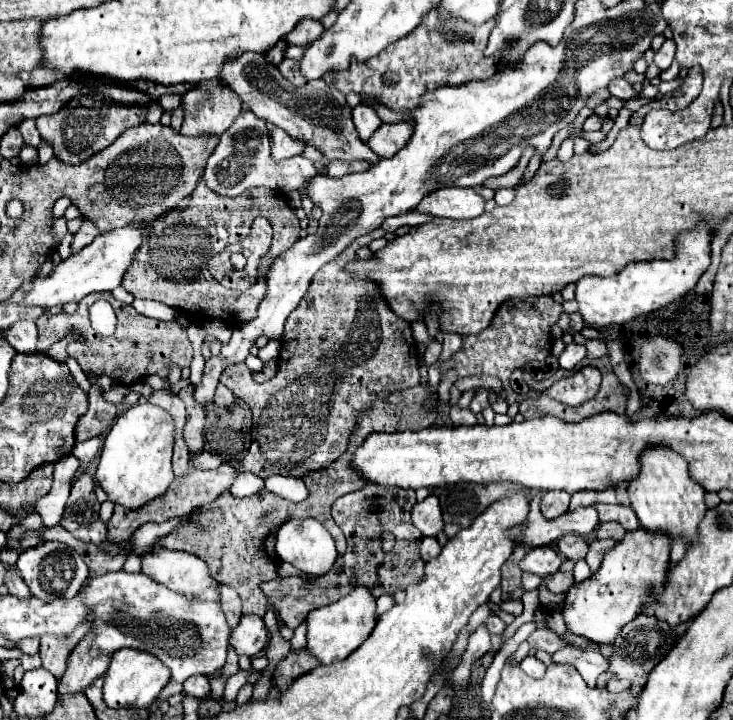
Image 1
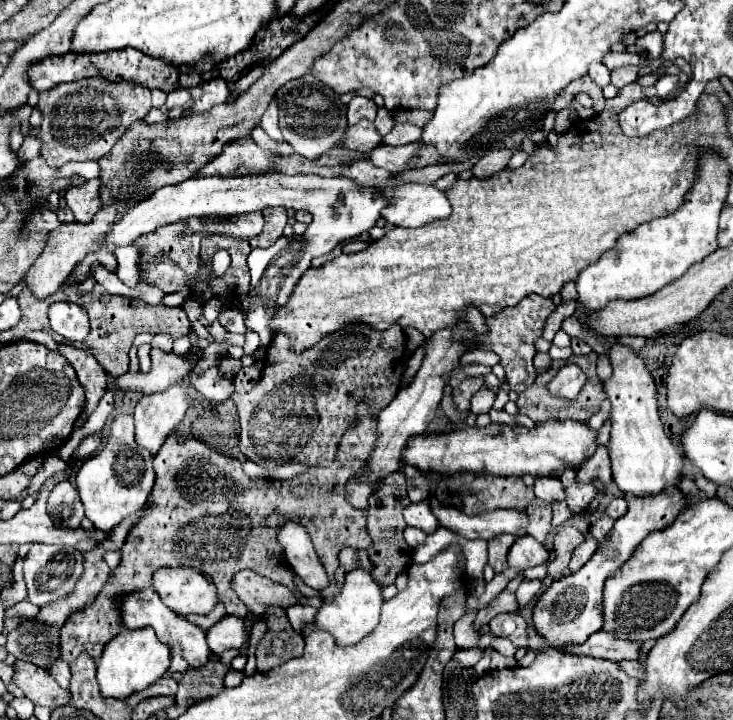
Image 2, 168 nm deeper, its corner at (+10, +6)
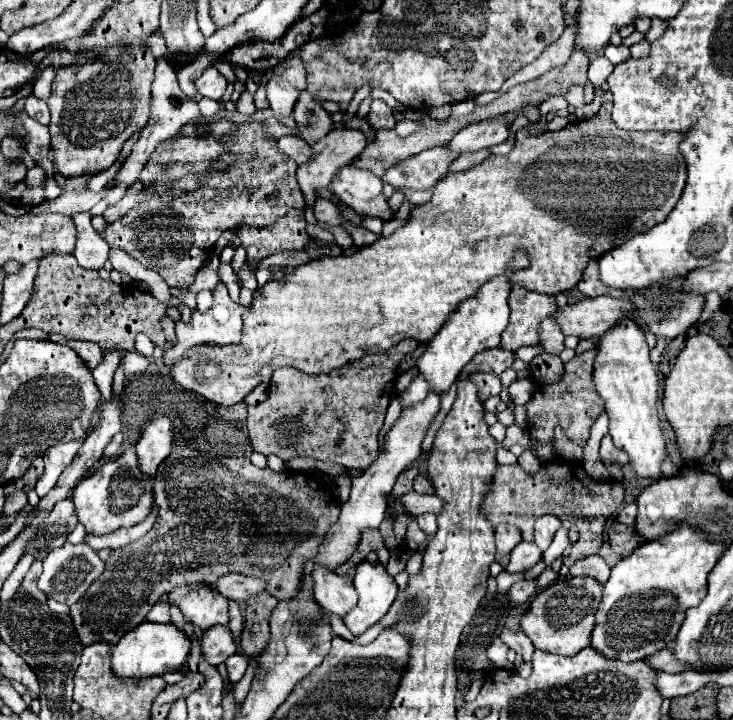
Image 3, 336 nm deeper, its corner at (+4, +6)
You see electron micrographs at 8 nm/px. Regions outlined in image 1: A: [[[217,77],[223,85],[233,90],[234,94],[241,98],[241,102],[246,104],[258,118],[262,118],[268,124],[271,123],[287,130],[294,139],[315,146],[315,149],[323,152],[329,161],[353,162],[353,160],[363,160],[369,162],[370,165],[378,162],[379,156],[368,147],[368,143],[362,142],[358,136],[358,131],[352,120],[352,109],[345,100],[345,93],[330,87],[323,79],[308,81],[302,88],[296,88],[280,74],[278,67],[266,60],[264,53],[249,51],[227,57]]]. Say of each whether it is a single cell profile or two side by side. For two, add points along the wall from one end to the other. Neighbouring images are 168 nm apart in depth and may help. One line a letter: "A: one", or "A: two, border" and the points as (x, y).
A: one

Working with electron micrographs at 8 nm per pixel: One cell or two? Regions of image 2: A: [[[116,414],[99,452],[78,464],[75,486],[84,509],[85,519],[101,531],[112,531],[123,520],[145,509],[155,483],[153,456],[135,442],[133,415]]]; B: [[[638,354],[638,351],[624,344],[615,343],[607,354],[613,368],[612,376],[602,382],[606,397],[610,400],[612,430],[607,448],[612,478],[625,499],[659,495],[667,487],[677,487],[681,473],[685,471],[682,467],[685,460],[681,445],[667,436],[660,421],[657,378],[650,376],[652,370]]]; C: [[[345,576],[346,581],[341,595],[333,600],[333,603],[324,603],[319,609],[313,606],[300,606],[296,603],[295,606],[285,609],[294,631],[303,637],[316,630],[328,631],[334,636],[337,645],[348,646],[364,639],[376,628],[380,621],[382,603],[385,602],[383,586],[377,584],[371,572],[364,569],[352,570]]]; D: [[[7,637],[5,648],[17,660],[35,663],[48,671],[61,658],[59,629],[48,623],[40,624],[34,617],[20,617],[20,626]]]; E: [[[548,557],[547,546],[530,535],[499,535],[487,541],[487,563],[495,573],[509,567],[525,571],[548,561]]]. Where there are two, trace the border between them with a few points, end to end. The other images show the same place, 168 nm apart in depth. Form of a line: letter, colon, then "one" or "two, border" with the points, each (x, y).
A: one
B: one
C: two, border (318, 609), (315, 615), (315, 622), (309, 624), (302, 631), (303, 634)
D: one
E: two, border (516, 537), (506, 554), (508, 567)

